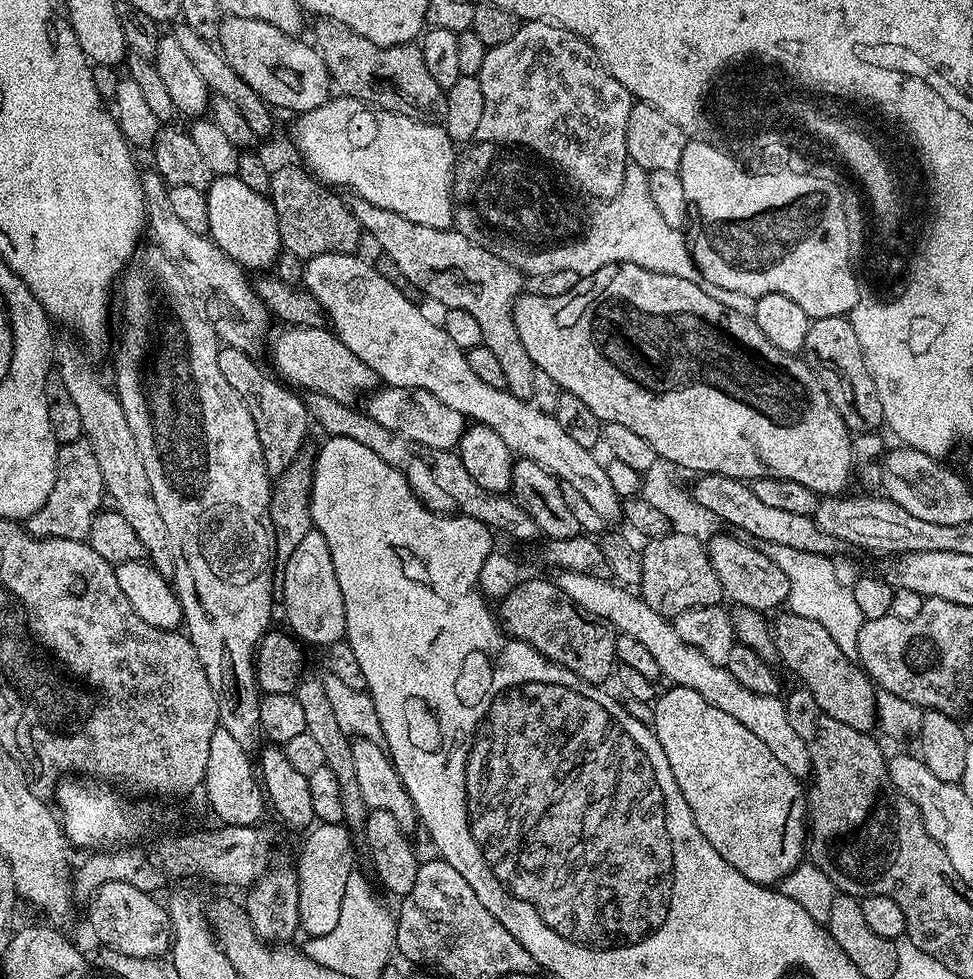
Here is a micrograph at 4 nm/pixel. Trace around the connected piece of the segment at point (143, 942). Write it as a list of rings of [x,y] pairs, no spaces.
[[[106,882],[101,888],[92,895],[90,903],[87,905],[88,908],[88,920],[92,923],[92,932],[97,936],[98,939],[101,940],[102,943],[105,944],[108,948],[113,948],[116,952],[121,952],[124,956],[133,956],[136,960],[144,960],[147,956],[160,956],[169,951],[172,947],[172,922],[168,919],[168,912],[163,903],[159,904],[156,901],[157,897],[150,892],[143,892],[142,890],[138,890],[138,886],[130,886],[130,882]]]

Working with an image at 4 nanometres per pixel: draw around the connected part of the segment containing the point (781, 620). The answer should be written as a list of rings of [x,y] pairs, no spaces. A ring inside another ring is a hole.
[[[781,611],[775,621],[771,621],[772,641],[776,647],[776,656],[794,675],[799,683],[818,702],[818,706],[830,718],[835,718],[845,726],[854,726],[854,730],[871,733],[877,727],[876,693],[877,689],[869,680],[867,673],[853,657],[842,654],[838,642],[830,638],[823,626],[814,622],[814,618],[802,618],[802,614]]]

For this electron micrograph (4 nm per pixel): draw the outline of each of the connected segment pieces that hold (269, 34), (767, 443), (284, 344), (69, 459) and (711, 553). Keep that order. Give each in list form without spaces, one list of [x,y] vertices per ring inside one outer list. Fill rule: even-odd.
[[[225,15],[218,25],[218,47],[224,53],[226,62],[234,66],[234,70],[242,82],[247,82],[259,96],[273,109],[285,108],[291,114],[309,112],[322,106],[330,99],[330,91],[334,84],[333,77],[328,74],[326,62],[319,52],[304,38],[297,38],[278,30],[278,26],[270,26],[270,22],[258,22],[258,18],[242,18]]]
[[[618,262],[617,264],[602,266],[599,270],[592,273],[591,276],[581,279],[579,286],[570,294],[562,294],[558,298],[546,298],[535,290],[529,291],[527,294],[521,294],[513,303],[512,317],[514,318],[514,326],[518,330],[518,338],[522,338],[522,346],[526,346],[526,354],[530,354],[536,369],[546,370],[546,374],[550,374],[550,378],[554,378],[554,382],[558,382],[561,390],[574,394],[577,398],[582,398],[582,402],[586,402],[586,406],[590,406],[590,410],[594,410],[594,414],[598,414],[598,418],[604,424],[618,422],[622,426],[627,426],[629,430],[634,430],[634,434],[638,434],[641,438],[646,438],[646,442],[650,442],[650,446],[654,446],[657,457],[662,460],[669,460],[675,464],[677,469],[682,470],[682,468],[685,468],[686,471],[692,472],[691,474],[713,472],[714,474],[722,474],[723,476],[729,476],[735,480],[743,480],[745,482],[751,482],[758,478],[790,478],[790,482],[802,482],[802,486],[810,486],[810,490],[814,490],[817,496],[821,498],[839,496],[849,491],[848,483],[853,483],[854,480],[852,436],[848,431],[846,422],[842,422],[838,410],[834,410],[834,406],[830,402],[826,390],[818,382],[818,378],[809,370],[808,365],[804,363],[799,355],[778,350],[778,346],[774,346],[774,342],[770,342],[770,338],[766,338],[766,334],[762,334],[762,330],[758,330],[753,317],[738,314],[738,310],[730,310],[730,306],[722,306],[722,302],[710,298],[710,294],[706,294],[706,290],[702,290],[702,286],[698,286],[694,282],[686,282],[686,278],[674,278],[674,274],[651,272],[642,266],[634,266],[634,262]]]
[[[280,326],[270,336],[272,340],[272,364],[275,375],[297,389],[321,392],[343,404],[352,404],[359,392],[368,394],[377,387],[378,378],[366,362],[362,362],[327,327],[301,328]]]
[[[83,438],[59,445],[56,449],[56,477],[54,478],[54,490],[50,490],[50,498],[36,513],[28,517],[26,530],[31,536],[43,538],[53,536],[54,538],[66,538],[67,540],[87,541],[92,523],[96,521],[106,504],[106,493],[102,482],[102,469],[98,467],[98,457],[94,455],[94,446]]]
[[[717,534],[706,544],[708,560],[714,566],[718,580],[722,582],[725,597],[729,601],[737,600],[740,608],[753,608],[756,612],[765,614],[771,613],[771,608],[779,609],[781,606],[787,605],[790,582],[786,578],[786,574],[782,574],[780,567],[755,543],[736,534],[728,535],[732,536]]]

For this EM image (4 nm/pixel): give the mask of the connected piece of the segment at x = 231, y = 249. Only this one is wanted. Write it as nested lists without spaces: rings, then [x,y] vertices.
[[[237,175],[215,177],[206,195],[210,210],[207,235],[241,268],[253,268],[256,274],[271,269],[282,245],[278,234],[278,214],[274,214],[274,206],[267,195],[250,190]]]

